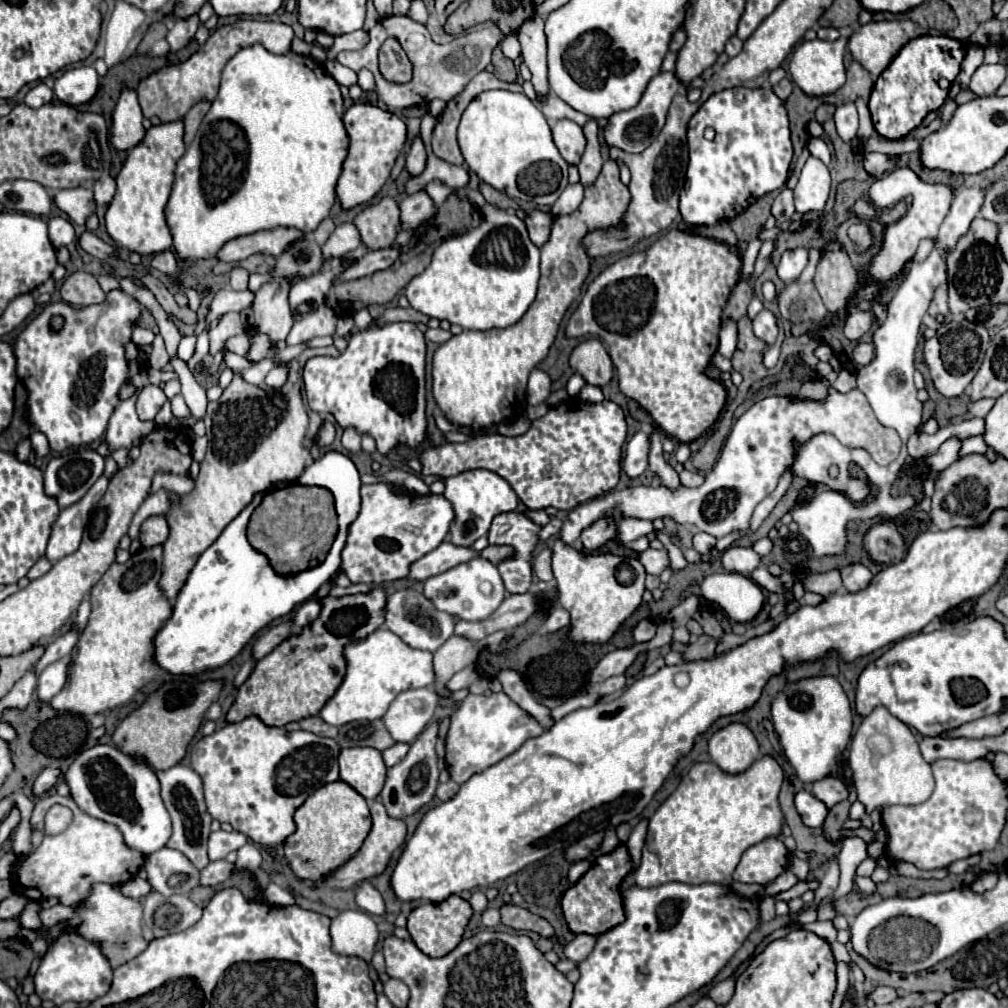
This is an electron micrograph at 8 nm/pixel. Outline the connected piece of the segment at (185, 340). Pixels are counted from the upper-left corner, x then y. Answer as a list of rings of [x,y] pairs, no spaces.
[[[183,336],[181,342],[179,342],[179,348],[177,348],[175,358],[187,362],[193,356],[193,352],[195,352],[195,340],[197,340],[195,336]]]

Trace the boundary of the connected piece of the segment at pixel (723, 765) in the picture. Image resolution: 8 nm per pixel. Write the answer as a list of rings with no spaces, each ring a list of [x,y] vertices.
[[[731,724],[715,732],[709,740],[709,756],[727,774],[741,774],[761,758],[755,736],[743,724]]]

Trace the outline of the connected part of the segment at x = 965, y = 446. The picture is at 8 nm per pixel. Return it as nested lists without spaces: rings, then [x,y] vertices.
[[[973,436],[973,438],[963,440],[961,450],[959,450],[959,458],[969,456],[969,454],[985,454],[985,452],[987,452],[987,446],[985,446],[983,438],[981,436]]]

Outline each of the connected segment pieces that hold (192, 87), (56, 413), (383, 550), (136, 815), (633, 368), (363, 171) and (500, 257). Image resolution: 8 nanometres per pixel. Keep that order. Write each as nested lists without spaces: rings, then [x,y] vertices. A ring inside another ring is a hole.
[[[239,20],[235,24],[217,28],[209,40],[205,42],[205,46],[195,52],[187,62],[179,64],[179,66],[167,66],[155,74],[151,74],[149,78],[141,80],[137,86],[137,96],[139,96],[139,104],[143,108],[143,116],[145,118],[153,118],[157,116],[161,122],[175,122],[181,120],[189,106],[193,106],[195,102],[203,100],[203,102],[213,102],[217,92],[219,92],[219,80],[221,80],[221,70],[225,68],[225,64],[245,46],[251,44],[261,44],[263,48],[267,48],[273,54],[287,54],[291,50],[291,40],[293,40],[293,30],[291,26],[283,24],[283,22],[261,22],[261,20]]]
[[[113,290],[107,294],[107,300],[99,306],[87,306],[87,308],[71,308],[67,302],[49,304],[19,336],[15,342],[15,354],[17,354],[17,376],[25,382],[29,390],[29,422],[35,430],[41,430],[51,450],[61,452],[69,446],[81,446],[91,444],[99,440],[105,434],[107,420],[113,412],[113,408],[119,404],[117,392],[121,384],[125,382],[129,370],[123,356],[123,344],[131,338],[131,326],[135,324],[137,316],[141,312],[141,306],[127,296],[123,290]],[[61,316],[63,328],[53,330],[51,318]]]
[[[363,484],[360,489],[361,509],[357,520],[349,526],[347,544],[341,552],[343,564],[341,570],[349,576],[351,582],[363,584],[381,584],[397,578],[405,578],[409,564],[437,548],[449,530],[451,520],[455,518],[451,504],[443,496],[409,496],[401,498],[393,494],[389,486]]]
[[[95,746],[95,748],[89,748],[89,750],[81,752],[75,758],[75,762],[65,772],[65,782],[69,784],[71,796],[77,802],[77,806],[83,812],[87,812],[89,816],[95,816],[95,818],[99,818],[99,820],[103,820],[107,824],[117,826],[119,832],[123,834],[125,844],[131,850],[137,850],[143,856],[147,856],[147,854],[163,848],[167,844],[167,840],[171,838],[171,818],[169,818],[169,812],[165,810],[164,802],[161,802],[157,776],[153,772],[153,768],[145,766],[143,760],[129,758],[129,756],[121,754],[113,746]]]
[[[673,228],[649,250],[621,258],[599,274],[567,324],[569,336],[593,334],[605,342],[617,368],[621,392],[639,402],[665,436],[685,444],[705,434],[725,406],[723,384],[707,378],[705,368],[717,352],[721,310],[739,280],[739,266],[741,258],[733,246]]]
[[[353,104],[343,116],[345,130],[349,134],[349,154],[343,162],[343,172],[337,182],[337,198],[343,210],[351,210],[361,206],[377,196],[381,186],[387,182],[391,174],[391,166],[395,164],[403,144],[405,144],[405,124],[399,116],[385,112],[371,104]]]
[[[485,204],[481,224],[475,230],[445,240],[435,250],[433,260],[425,268],[425,272],[415,276],[407,284],[405,296],[415,310],[431,318],[459,324],[463,330],[491,330],[491,328],[507,328],[525,316],[529,306],[535,302],[537,282],[539,282],[539,248],[529,240],[523,220],[517,218],[515,214],[505,214],[505,210],[495,210],[491,204]]]

